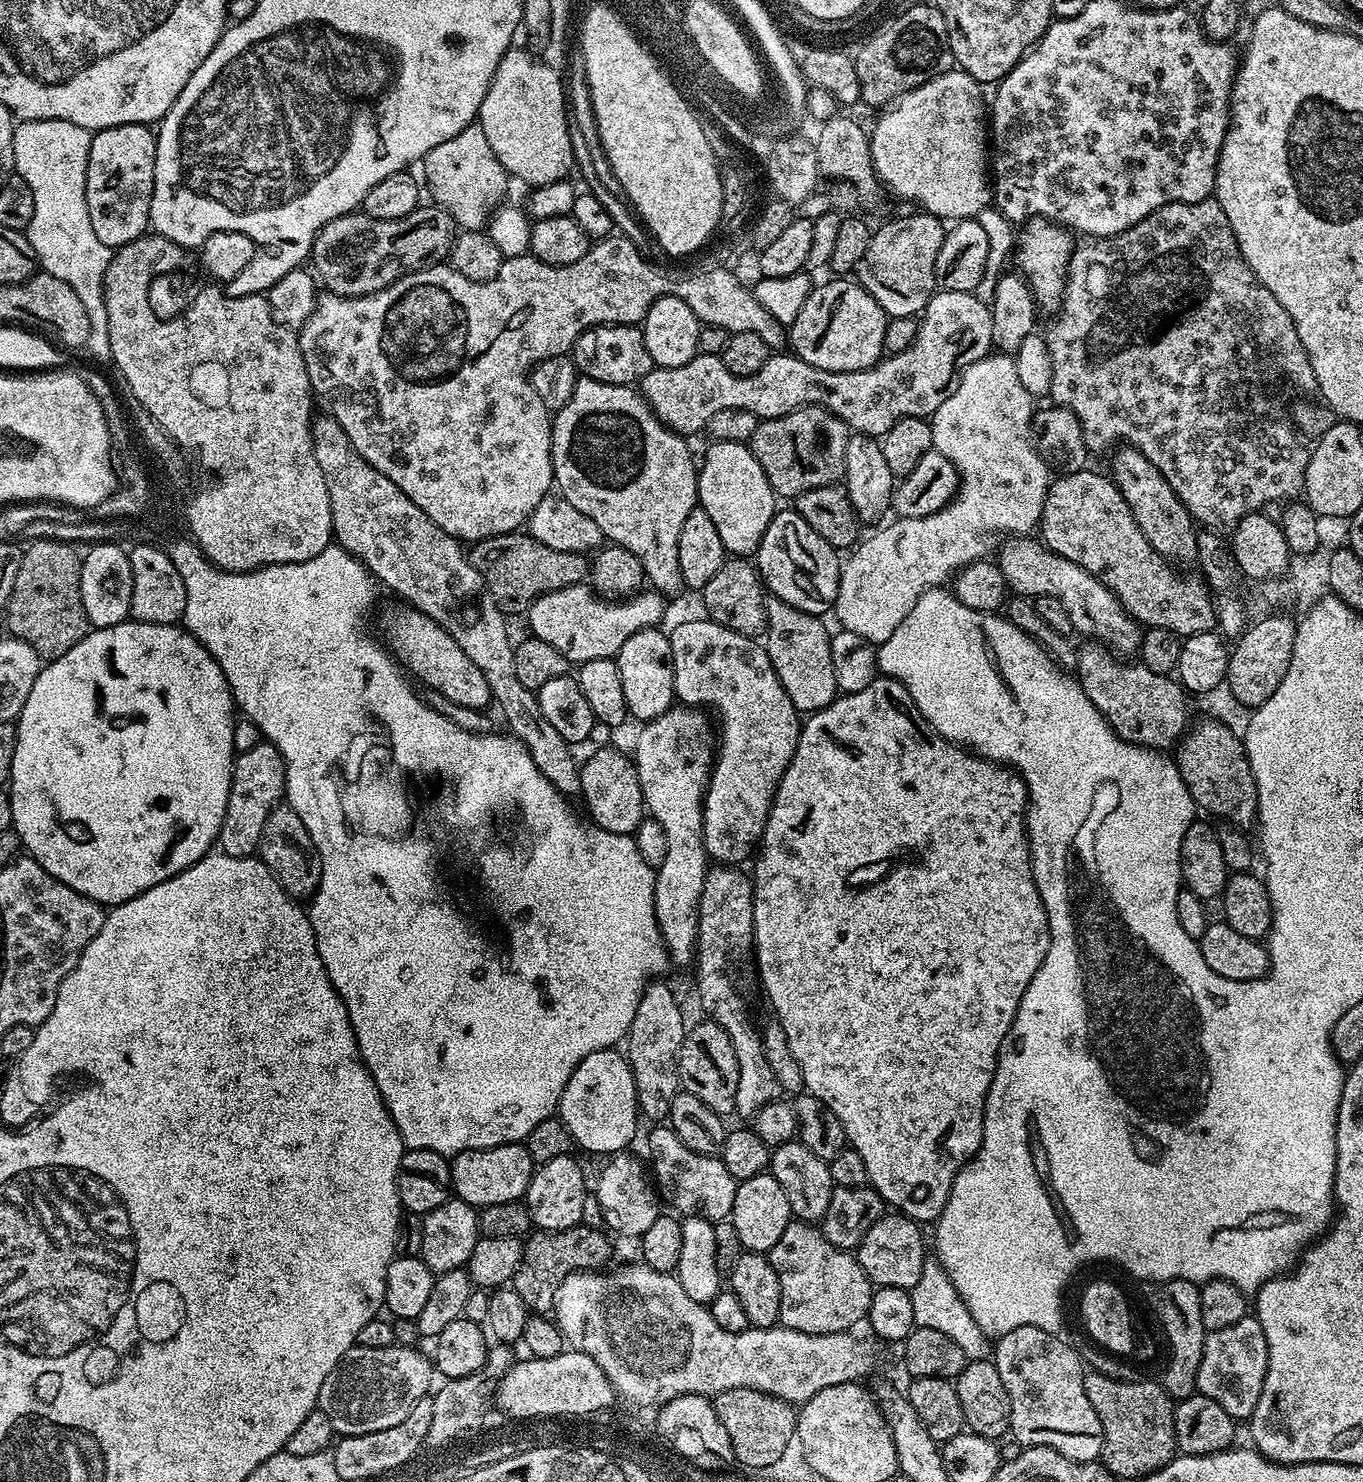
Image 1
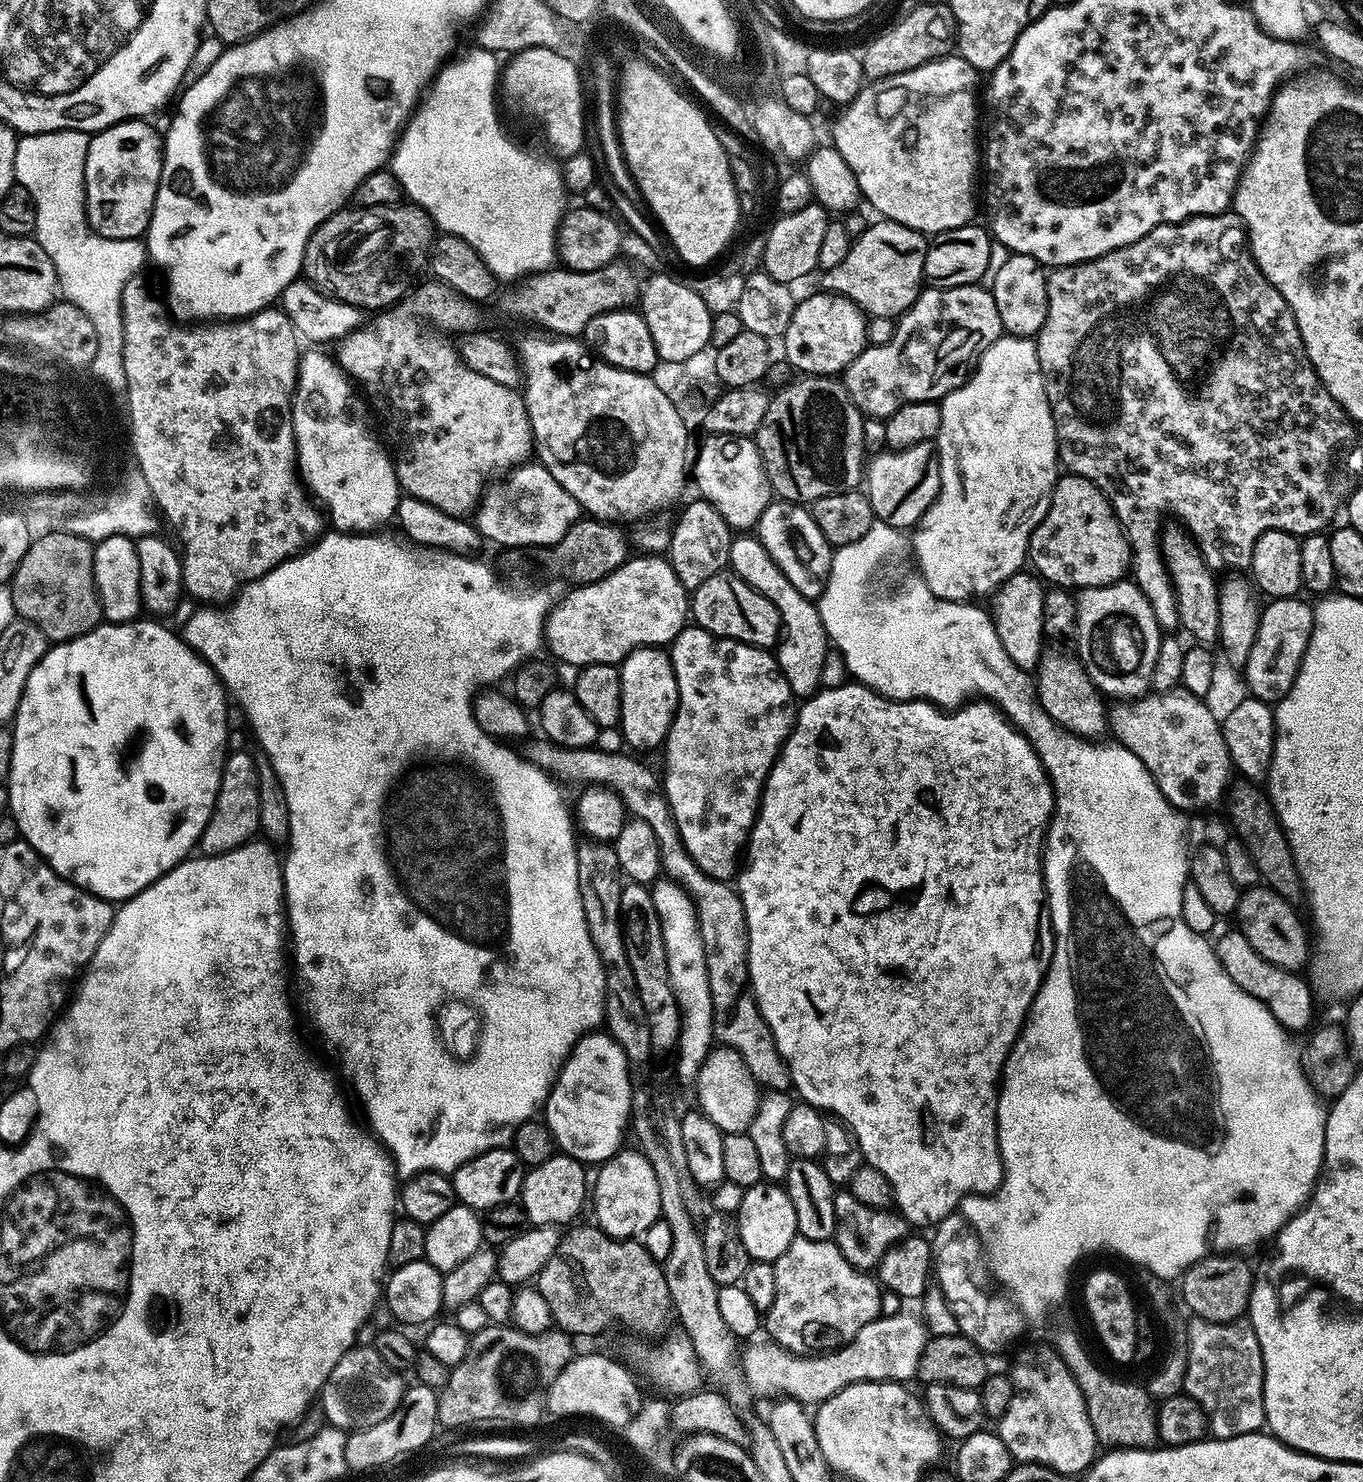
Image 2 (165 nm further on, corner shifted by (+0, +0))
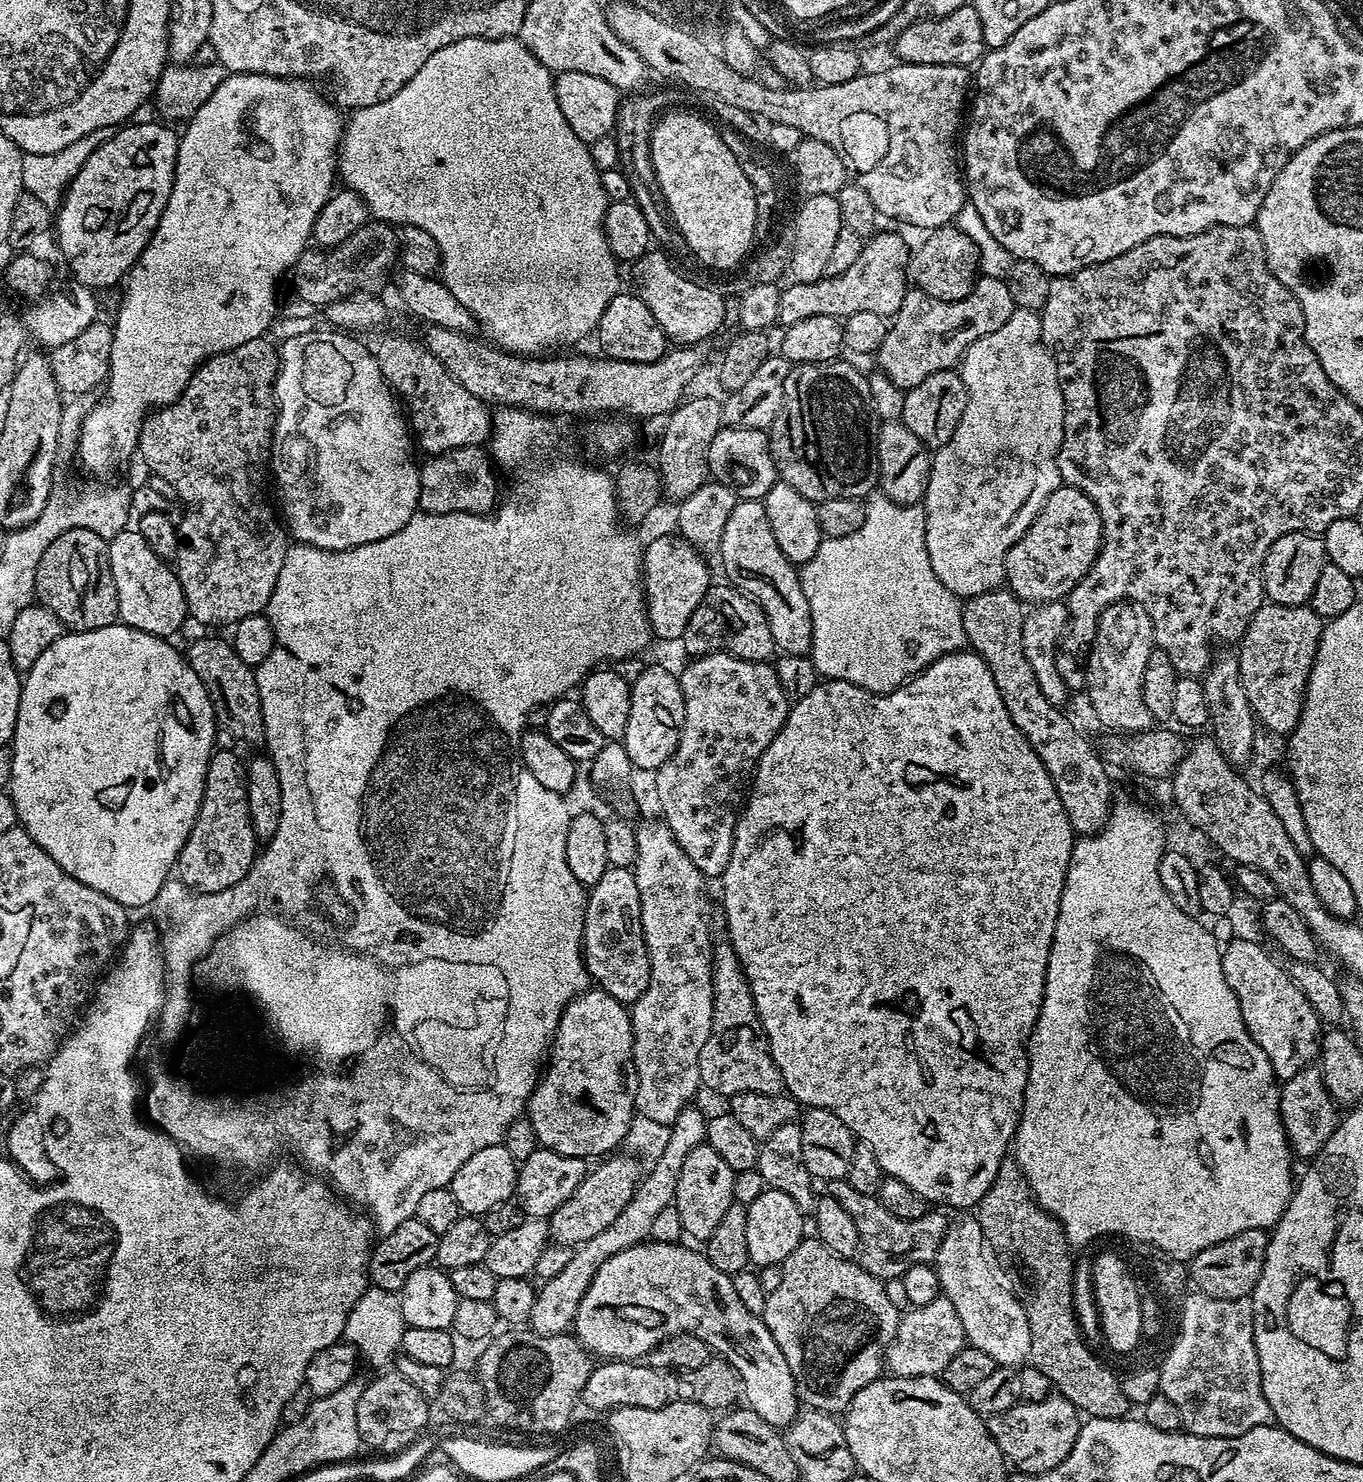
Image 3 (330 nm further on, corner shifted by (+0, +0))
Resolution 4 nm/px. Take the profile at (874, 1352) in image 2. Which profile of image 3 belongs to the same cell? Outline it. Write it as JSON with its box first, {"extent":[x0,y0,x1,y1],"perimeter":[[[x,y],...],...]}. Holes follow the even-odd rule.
{"extent":[886,1295,966,1377],"perimeter":[[[940,1295],[934,1298],[934,1302],[926,1302],[926,1306],[921,1308],[909,1307],[900,1317],[900,1325],[896,1331],[896,1336],[892,1340],[892,1345],[888,1347],[886,1353],[886,1368],[893,1376],[935,1376],[939,1377],[950,1358],[958,1354],[958,1350],[966,1347],[962,1322],[958,1322],[958,1313],[954,1311],[954,1306]]]}

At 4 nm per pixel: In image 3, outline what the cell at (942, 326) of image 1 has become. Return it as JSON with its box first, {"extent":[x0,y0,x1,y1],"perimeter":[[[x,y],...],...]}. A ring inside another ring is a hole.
{"extent":[878,275,1016,390],"perimeter":[[[981,275],[977,279],[970,294],[966,294],[966,298],[961,300],[939,300],[938,298],[930,298],[930,294],[919,290],[908,290],[901,308],[897,310],[895,316],[891,317],[888,333],[880,347],[878,353],[879,371],[888,375],[890,382],[894,382],[902,389],[907,390],[918,386],[918,382],[922,382],[930,374],[955,369],[964,359],[965,350],[975,340],[998,330],[998,326],[1002,326],[1002,322],[1006,322],[1006,318],[1010,318],[1010,314],[1016,309],[1016,303],[1010,298],[1007,280],[990,278],[985,275]]]}

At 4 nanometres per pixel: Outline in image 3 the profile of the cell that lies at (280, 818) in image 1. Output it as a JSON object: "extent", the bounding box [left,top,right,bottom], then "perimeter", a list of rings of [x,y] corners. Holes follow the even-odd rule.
{"extent":[186,636,264,745],"perimeter":[[[212,636],[194,641],[188,652],[186,648],[186,659],[194,674],[198,674],[202,686],[206,686],[219,731],[233,741],[259,745],[264,739],[264,719],[253,665],[242,662],[227,639],[215,640]]]}

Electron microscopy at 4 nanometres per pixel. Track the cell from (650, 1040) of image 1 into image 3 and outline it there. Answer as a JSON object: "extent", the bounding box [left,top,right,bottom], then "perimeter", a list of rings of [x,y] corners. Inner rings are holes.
{"extent":[582,866,650,1006],"perimeter":[[[610,866],[602,874],[602,878],[598,878],[598,882],[591,885],[584,906],[584,942],[582,945],[582,955],[584,957],[584,968],[588,972],[591,983],[596,986],[602,986],[603,991],[610,993],[611,996],[615,1000],[620,1001],[621,1004],[625,1006],[635,1004],[636,999],[646,990],[646,986],[650,980],[650,958],[648,957],[646,946],[644,945],[644,935],[640,929],[640,895],[638,894],[636,873],[632,868],[614,868]]]}

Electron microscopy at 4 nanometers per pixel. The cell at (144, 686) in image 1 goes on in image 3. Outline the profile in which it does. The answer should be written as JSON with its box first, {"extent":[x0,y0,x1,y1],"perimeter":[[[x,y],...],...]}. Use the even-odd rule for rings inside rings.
{"extent":[10,623,218,910],"perimeter":[[[126,623],[107,624],[105,628],[95,628],[93,632],[73,632],[61,634],[51,646],[42,650],[38,662],[28,669],[20,689],[20,705],[16,729],[10,741],[12,748],[12,788],[10,795],[16,807],[16,819],[25,832],[30,833],[34,842],[66,874],[78,882],[106,894],[114,902],[129,910],[144,908],[153,903],[164,881],[169,879],[182,846],[196,821],[202,802],[206,770],[214,751],[218,725],[212,709],[206,686],[194,674],[187,659],[165,637],[146,634]]]}

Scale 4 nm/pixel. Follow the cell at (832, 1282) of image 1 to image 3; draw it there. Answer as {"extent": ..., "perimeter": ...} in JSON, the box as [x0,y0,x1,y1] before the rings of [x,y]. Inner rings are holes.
{"extent":[762,1238,902,1414],"perimeter":[[[815,1238],[801,1240],[784,1260],[782,1283],[778,1285],[778,1290],[768,1293],[762,1319],[770,1334],[774,1334],[778,1350],[782,1350],[782,1354],[786,1354],[786,1362],[790,1362],[797,1397],[803,1403],[805,1400],[804,1404],[809,1409],[831,1414],[843,1413],[858,1390],[881,1379],[886,1368],[884,1355],[892,1345],[902,1315],[901,1309],[896,1309],[895,1302],[888,1297],[884,1288],[887,1287],[861,1268],[855,1259],[843,1260]]]}

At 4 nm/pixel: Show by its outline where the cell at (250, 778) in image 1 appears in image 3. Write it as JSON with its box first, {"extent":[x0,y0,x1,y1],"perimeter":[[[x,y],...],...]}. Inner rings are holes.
{"extent":[174,750,258,893],"perimeter":[[[232,750],[213,751],[208,769],[206,770],[206,782],[200,809],[196,815],[194,826],[186,838],[186,842],[180,851],[174,865],[174,872],[178,879],[196,893],[216,893],[218,891],[232,888],[246,874],[252,870],[252,861],[258,855],[258,844],[256,839],[258,833],[252,826],[252,815],[248,809],[248,795],[246,794],[246,782],[244,781],[245,761],[239,760]]]}

